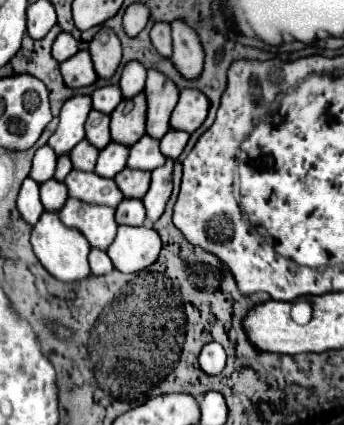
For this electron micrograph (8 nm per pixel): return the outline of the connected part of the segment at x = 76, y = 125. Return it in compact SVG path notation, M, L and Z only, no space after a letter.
M74 96L64 102L64 110L60 112L60 124L48 140L48 146L56 152L56 156L68 154L80 140L84 140L84 122L90 110L90 96Z

